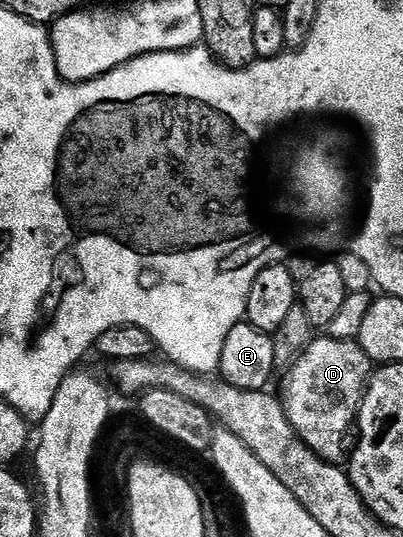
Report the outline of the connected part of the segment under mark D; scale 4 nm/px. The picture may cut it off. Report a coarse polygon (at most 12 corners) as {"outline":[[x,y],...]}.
{"outline":[[317,336],[281,407],[306,447],[347,466],[374,363]]}

